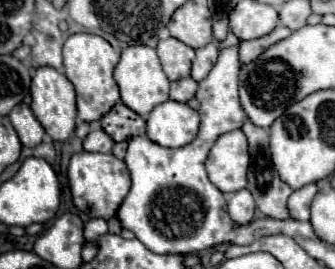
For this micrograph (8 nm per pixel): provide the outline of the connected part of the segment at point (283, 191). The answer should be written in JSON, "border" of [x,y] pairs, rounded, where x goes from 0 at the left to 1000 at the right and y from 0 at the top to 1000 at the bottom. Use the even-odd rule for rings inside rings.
{"border":[[[740,442],[722,472],[746,539],[746,628],[740,628],[740,710],[752,717],[764,770],[812,814],[866,814],[854,747],[872,725],[872,703],[830,658],[812,621],[800,569],[800,494],[770,480]]]}

